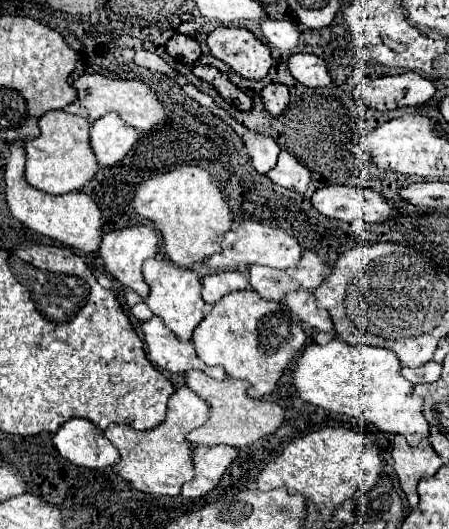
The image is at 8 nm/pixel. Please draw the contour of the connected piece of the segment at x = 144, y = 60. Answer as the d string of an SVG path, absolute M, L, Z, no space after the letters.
M137 51L135 57L133 57L133 61L135 61L135 65L145 67L145 69L149 69L149 71L165 73L165 75L169 75L175 83L181 85L181 77L179 77L159 55L155 55L155 53L151 53L151 51Z

